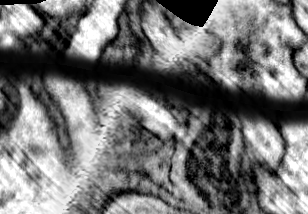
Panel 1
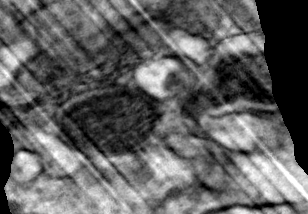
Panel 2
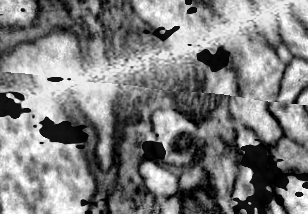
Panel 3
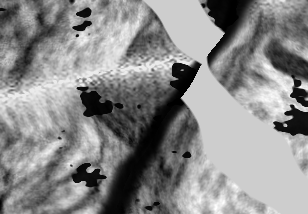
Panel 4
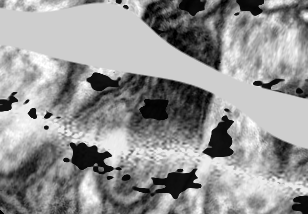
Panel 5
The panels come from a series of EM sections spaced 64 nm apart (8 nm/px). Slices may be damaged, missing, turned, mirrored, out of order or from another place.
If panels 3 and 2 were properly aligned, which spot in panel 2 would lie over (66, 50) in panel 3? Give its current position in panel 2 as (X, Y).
(55, 55)

